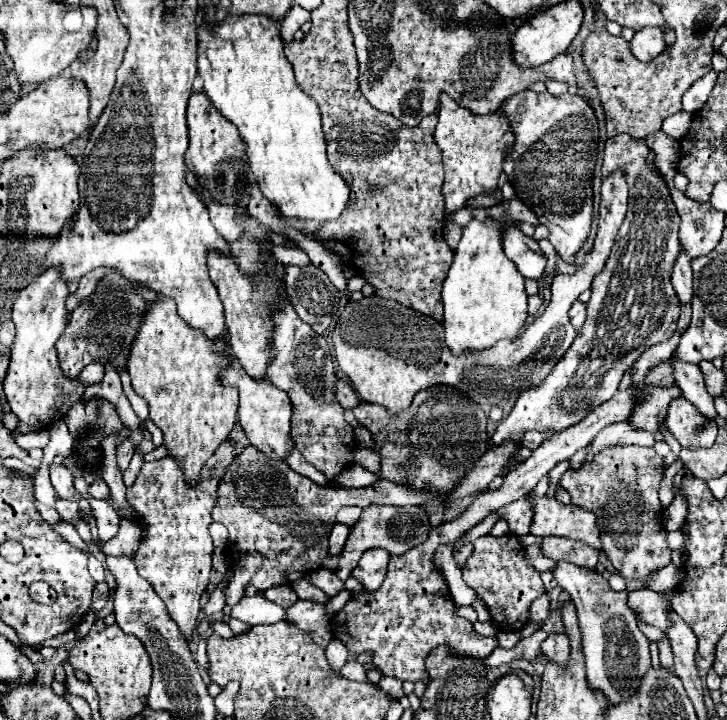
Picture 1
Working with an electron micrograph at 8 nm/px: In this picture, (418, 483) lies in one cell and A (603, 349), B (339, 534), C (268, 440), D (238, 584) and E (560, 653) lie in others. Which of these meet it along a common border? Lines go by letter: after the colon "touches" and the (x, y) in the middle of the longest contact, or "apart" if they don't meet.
A: touches (490, 439)
B: apart
C: apart
D: touches (403, 485)
E: apart

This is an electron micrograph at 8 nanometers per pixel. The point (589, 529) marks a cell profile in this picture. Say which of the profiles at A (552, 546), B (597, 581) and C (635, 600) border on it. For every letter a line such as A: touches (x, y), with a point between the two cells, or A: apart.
A: touches (571, 539)
B: apart
C: apart

